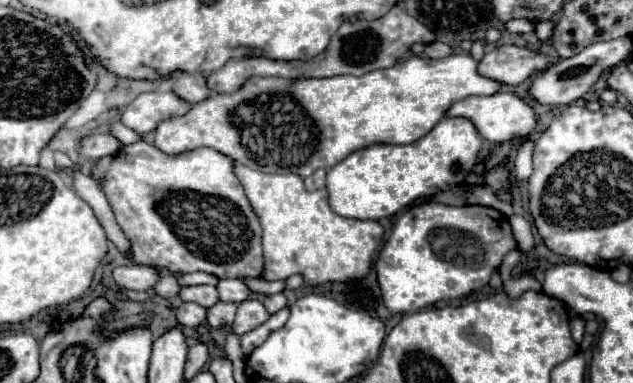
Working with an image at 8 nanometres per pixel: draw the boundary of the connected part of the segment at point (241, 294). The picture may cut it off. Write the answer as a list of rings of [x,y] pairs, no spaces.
[[[222,279],[216,289],[220,293],[220,301],[230,301],[230,303],[242,303],[252,295],[252,291],[242,279]]]

